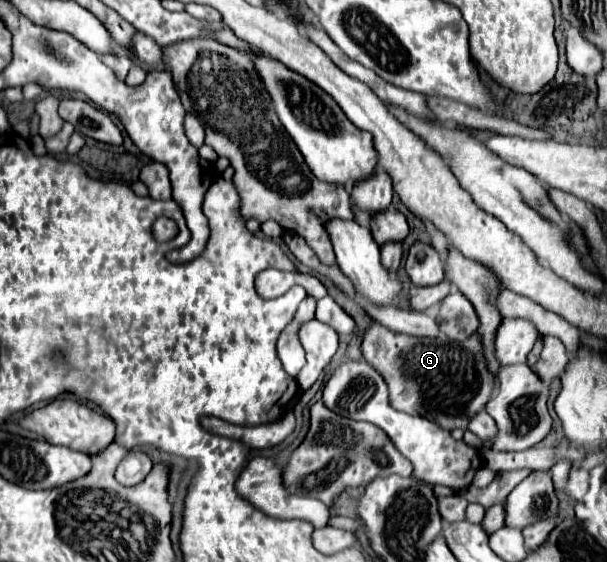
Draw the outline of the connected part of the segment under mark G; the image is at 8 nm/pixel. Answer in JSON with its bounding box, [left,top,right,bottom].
[362,323,494,431]

